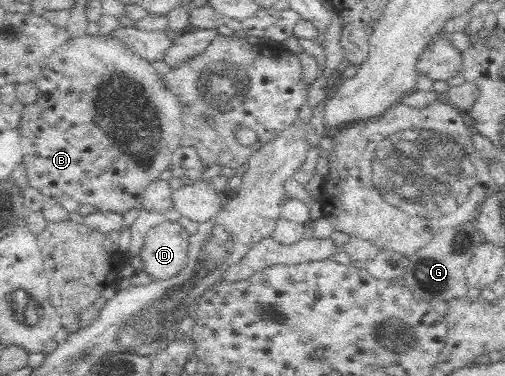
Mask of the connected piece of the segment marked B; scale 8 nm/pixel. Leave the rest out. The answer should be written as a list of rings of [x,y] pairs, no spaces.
[[[83,35],[80,37],[69,38],[69,40],[58,48],[54,53],[47,57],[46,65],[43,72],[36,78],[33,83],[39,91],[39,98],[31,104],[27,104],[20,114],[21,119],[17,124],[16,131],[20,136],[20,145],[23,151],[21,164],[25,168],[25,182],[27,186],[35,188],[41,192],[45,198],[54,199],[68,212],[76,212],[85,216],[89,213],[117,213],[127,214],[133,208],[142,206],[142,198],[146,186],[159,178],[163,170],[170,169],[172,154],[179,146],[181,134],[184,132],[184,126],[181,122],[181,102],[177,96],[165,88],[161,74],[157,73],[151,66],[152,62],[141,58],[139,54],[131,52],[127,46],[117,38],[109,38],[101,35]]]

